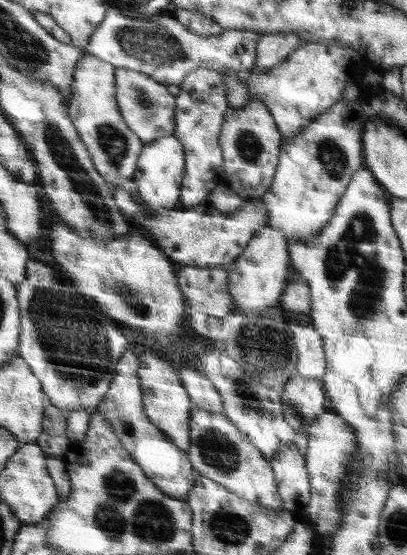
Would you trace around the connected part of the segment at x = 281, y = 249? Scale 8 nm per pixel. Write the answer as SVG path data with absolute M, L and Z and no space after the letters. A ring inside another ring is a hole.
M268 226L257 232L243 253L233 263L225 266L229 282L227 287L235 303L235 312L261 314L267 312L268 308L277 307L287 281L291 278L289 262L288 237L283 231Z

